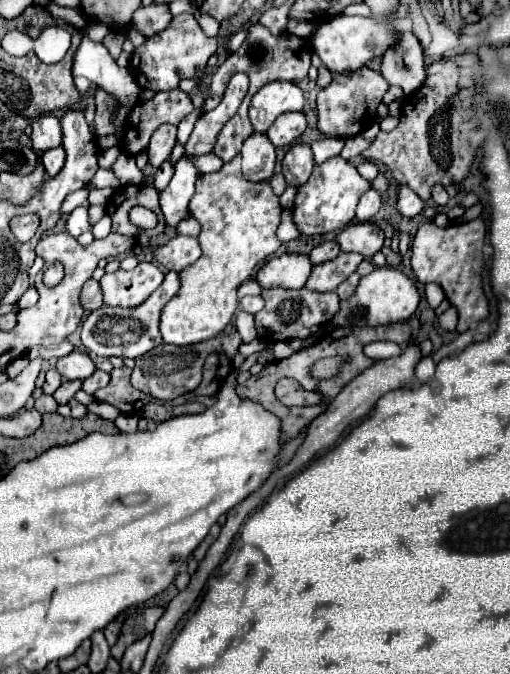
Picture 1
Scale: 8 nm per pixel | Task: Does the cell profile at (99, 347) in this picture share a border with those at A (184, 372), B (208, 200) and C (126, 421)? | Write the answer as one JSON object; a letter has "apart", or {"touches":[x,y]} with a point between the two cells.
{"A":{"touches":[149,351]},"B":{"touches":[165,305]},"C":"apart"}

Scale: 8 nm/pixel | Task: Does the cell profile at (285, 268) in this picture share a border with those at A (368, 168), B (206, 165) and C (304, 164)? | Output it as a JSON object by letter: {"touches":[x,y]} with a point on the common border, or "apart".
{"A":"apart","B":"apart","C":"apart"}

